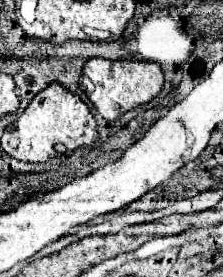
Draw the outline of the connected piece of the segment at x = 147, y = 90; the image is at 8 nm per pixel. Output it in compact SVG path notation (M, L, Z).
M91 59L83 69L83 89L101 117L109 123L117 121L123 113L149 103L163 89L163 73L157 63L147 61L107 61Z

